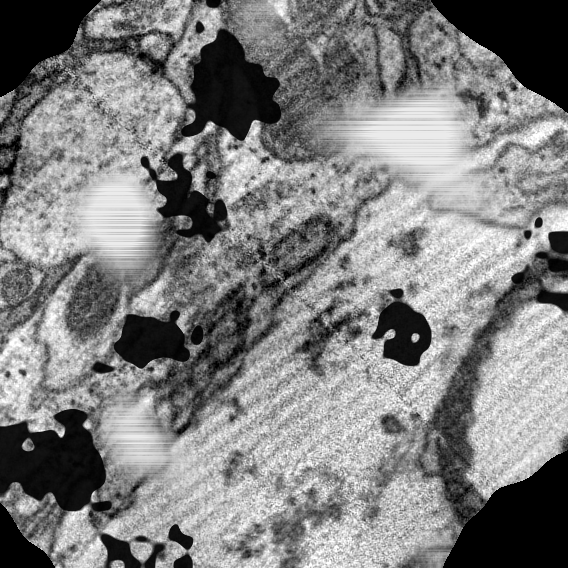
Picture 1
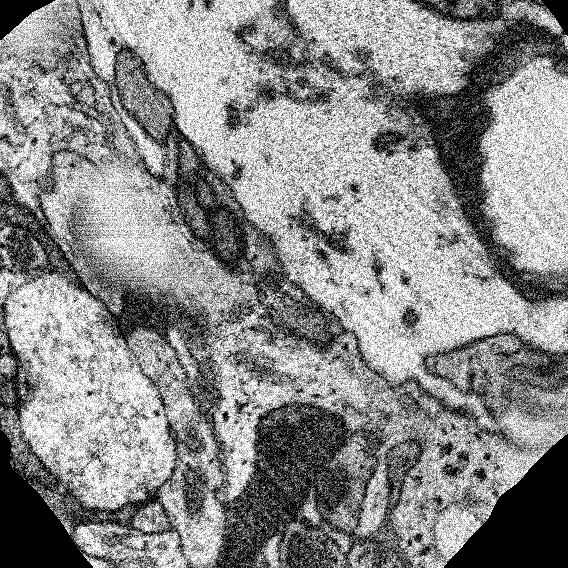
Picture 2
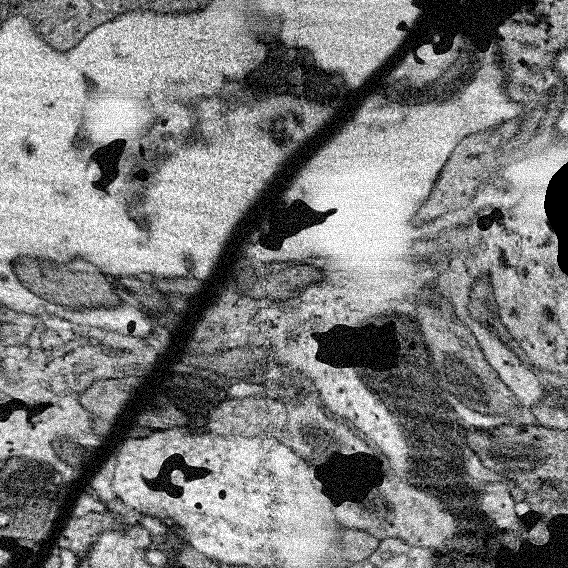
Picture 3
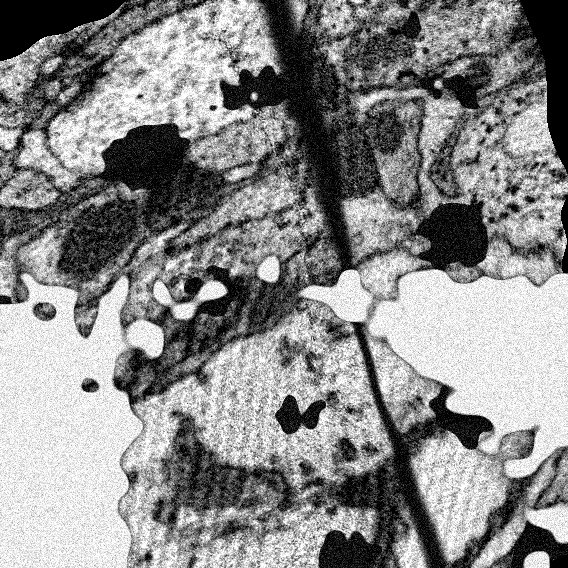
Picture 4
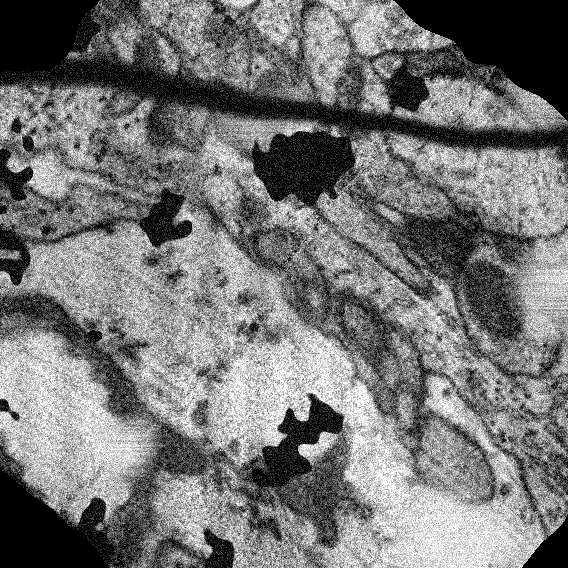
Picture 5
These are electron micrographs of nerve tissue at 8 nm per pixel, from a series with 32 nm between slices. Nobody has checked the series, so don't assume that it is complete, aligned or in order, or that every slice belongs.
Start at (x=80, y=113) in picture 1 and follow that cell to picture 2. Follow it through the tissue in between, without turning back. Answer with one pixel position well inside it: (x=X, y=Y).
(x=87, y=406)

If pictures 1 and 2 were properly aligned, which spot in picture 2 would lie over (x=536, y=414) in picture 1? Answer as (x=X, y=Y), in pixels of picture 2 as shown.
(x=553, y=163)

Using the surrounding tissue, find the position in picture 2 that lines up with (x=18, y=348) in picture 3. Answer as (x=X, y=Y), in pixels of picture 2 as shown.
(x=62, y=77)

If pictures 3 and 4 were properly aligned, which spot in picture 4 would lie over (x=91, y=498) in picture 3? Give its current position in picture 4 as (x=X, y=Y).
(x=15, y=140)

